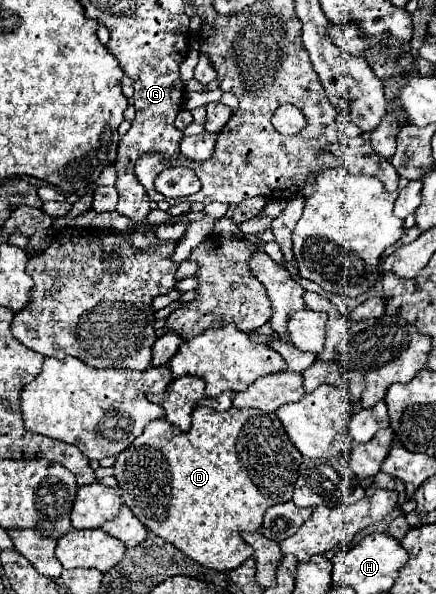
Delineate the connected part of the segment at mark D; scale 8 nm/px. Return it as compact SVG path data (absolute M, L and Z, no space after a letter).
M200 406L192 412L192 428L188 432L180 432L164 418L148 422L144 432L116 456L114 476L124 504L148 530L174 544L194 562L226 572L238 568L252 556L252 546L248 546L240 534L258 530L270 506L292 498L300 464L302 454L292 446L274 414L254 408L230 408L226 412L218 412L214 408Z

